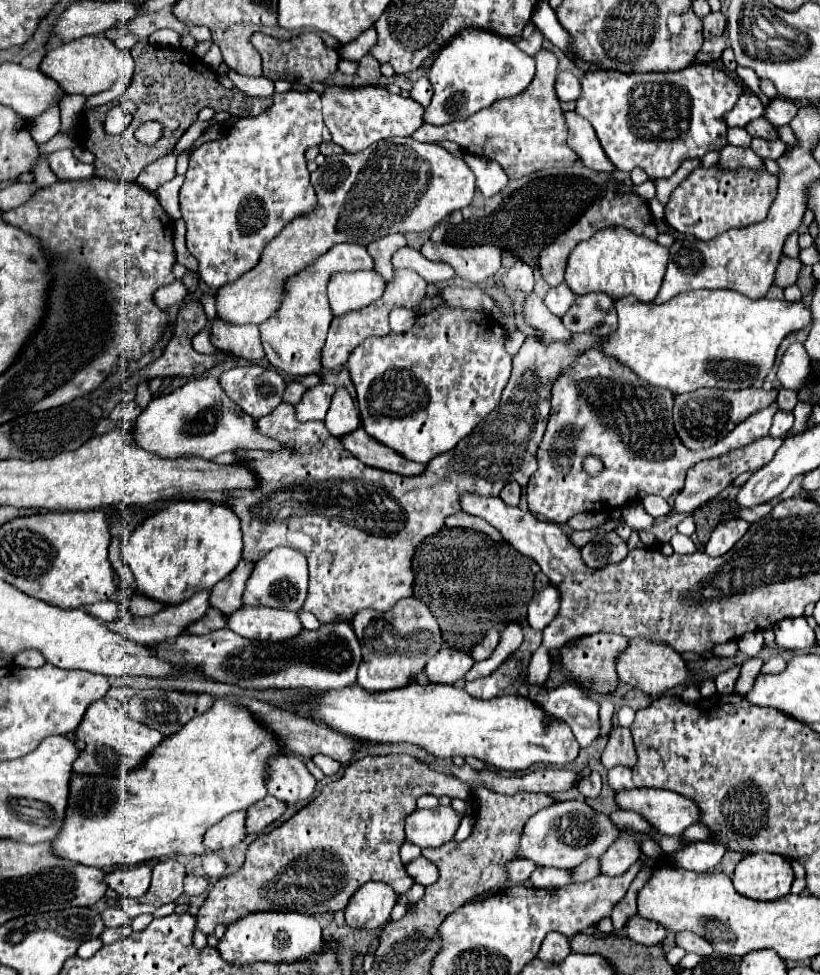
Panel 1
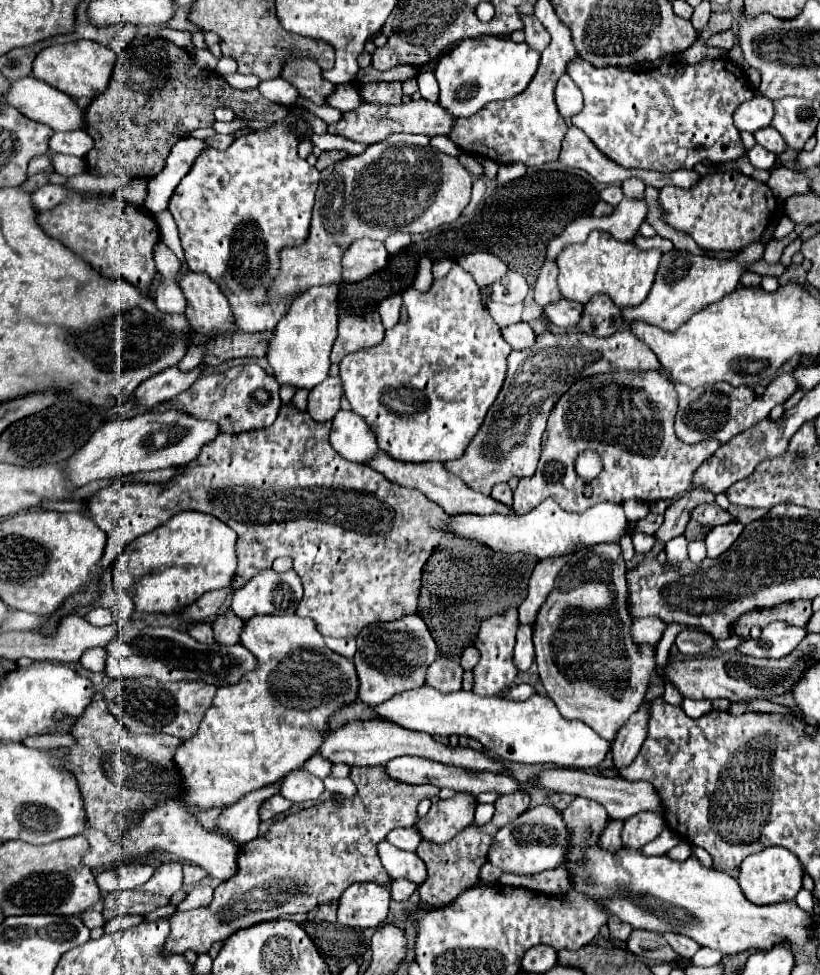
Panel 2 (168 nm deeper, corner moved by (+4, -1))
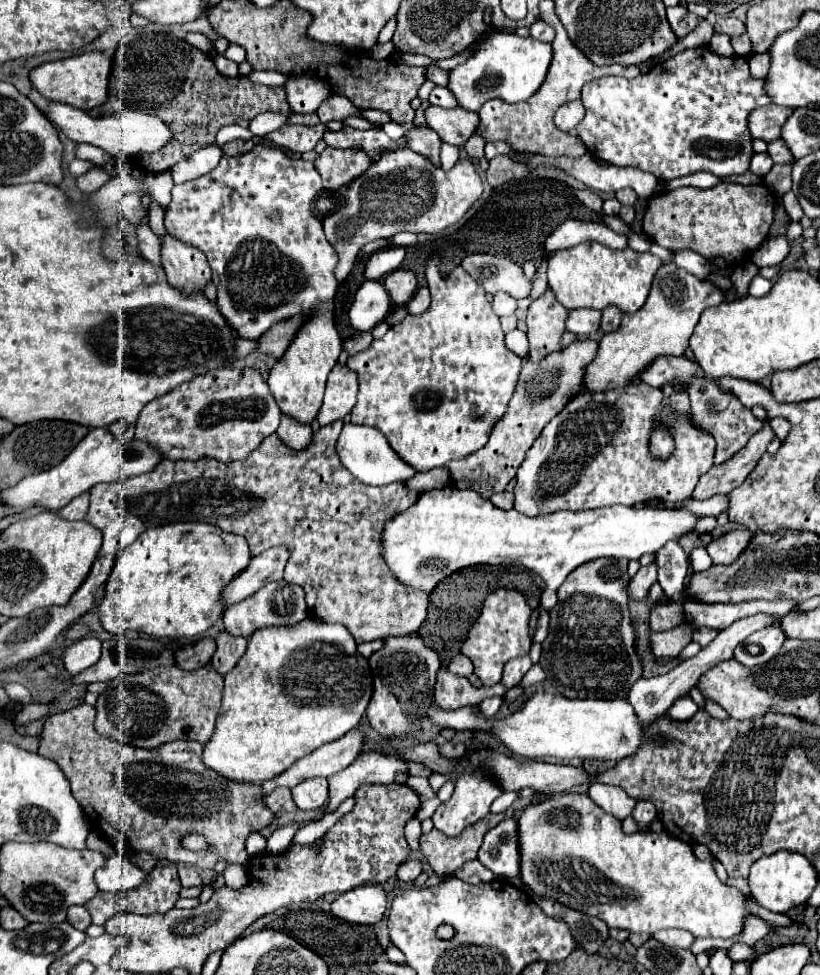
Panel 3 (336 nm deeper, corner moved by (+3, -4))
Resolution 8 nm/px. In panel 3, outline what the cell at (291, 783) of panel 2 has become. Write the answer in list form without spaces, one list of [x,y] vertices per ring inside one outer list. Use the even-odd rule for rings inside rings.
[[[312,777],[292,789],[292,799],[298,809],[320,809],[328,799],[328,781],[324,777]]]

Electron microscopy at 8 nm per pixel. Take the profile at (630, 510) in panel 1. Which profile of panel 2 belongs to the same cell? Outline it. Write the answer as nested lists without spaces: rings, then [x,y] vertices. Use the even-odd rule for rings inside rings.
[[[629,500],[623,504],[623,508],[629,520],[643,520],[649,514],[649,502],[641,502],[641,500]]]

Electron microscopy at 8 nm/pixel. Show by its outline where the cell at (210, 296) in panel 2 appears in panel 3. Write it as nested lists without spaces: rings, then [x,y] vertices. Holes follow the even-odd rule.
[[[172,235],[162,239],[162,267],[168,275],[168,283],[184,295],[192,295],[192,291],[204,291],[212,281],[210,265],[204,253],[200,253],[196,247],[184,245]]]

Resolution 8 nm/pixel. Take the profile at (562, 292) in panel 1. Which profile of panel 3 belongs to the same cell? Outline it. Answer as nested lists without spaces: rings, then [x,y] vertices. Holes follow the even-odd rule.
[[[590,307],[568,311],[568,317],[566,317],[566,329],[578,337],[588,337],[596,333],[598,323],[600,323],[600,311]]]

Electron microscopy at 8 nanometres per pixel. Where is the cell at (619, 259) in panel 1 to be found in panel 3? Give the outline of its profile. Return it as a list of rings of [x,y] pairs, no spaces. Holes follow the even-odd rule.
[[[586,241],[576,247],[556,251],[550,257],[548,285],[566,309],[604,309],[606,305],[616,305],[624,313],[636,313],[646,301],[654,273],[660,265],[662,261],[652,253],[638,253],[632,249],[612,251],[598,241]]]

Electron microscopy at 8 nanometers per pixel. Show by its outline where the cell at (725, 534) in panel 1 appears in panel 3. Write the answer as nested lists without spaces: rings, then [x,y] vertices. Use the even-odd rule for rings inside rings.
[[[736,529],[736,531],[728,531],[722,537],[716,537],[710,541],[710,545],[706,547],[712,561],[714,563],[722,563],[728,565],[732,563],[748,545],[752,533],[746,529]]]

